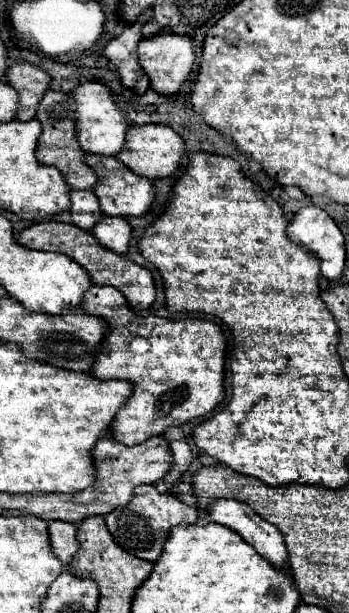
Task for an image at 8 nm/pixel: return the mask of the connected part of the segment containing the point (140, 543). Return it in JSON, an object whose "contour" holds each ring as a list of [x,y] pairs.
{"contour":[[[145,484],[145,486],[135,488],[129,504],[109,512],[105,516],[105,524],[107,524],[107,530],[111,532],[111,536],[115,538],[115,542],[123,550],[127,550],[129,554],[133,554],[137,558],[155,562],[169,536],[171,524],[195,524],[197,518],[199,518],[199,512],[195,506],[187,506],[187,504],[179,502],[173,494],[167,494],[167,492],[161,494],[161,492],[157,492],[155,486]]]}

